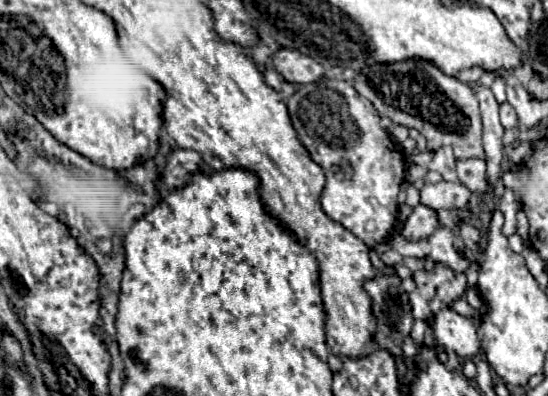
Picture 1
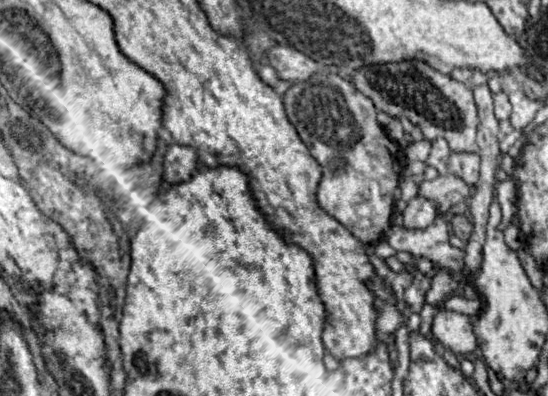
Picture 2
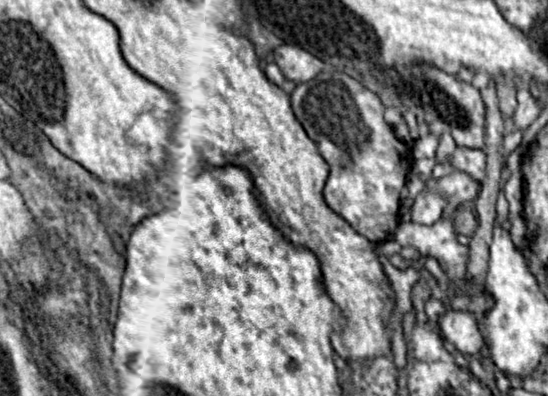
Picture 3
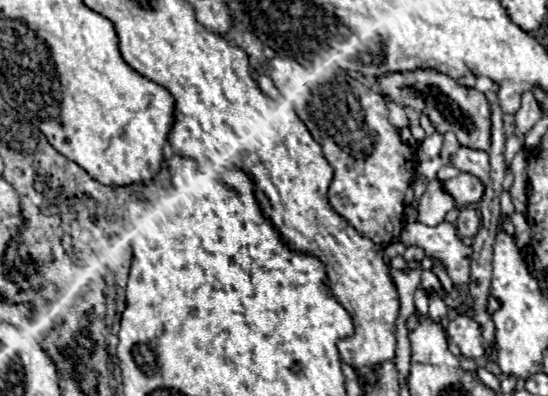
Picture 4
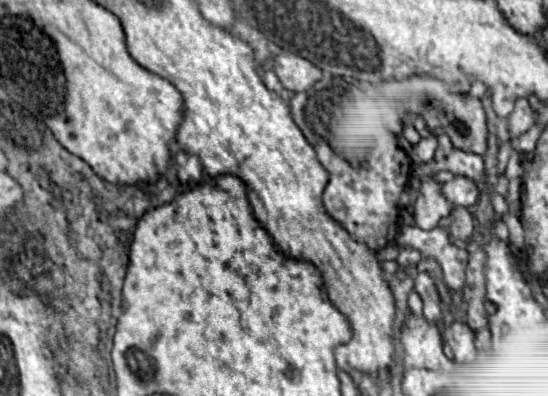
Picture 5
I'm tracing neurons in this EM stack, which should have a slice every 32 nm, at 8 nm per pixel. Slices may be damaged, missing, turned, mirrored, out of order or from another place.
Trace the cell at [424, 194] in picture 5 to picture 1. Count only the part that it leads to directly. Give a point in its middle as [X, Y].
[424, 221]

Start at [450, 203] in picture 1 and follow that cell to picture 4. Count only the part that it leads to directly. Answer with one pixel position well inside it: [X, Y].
[466, 190]

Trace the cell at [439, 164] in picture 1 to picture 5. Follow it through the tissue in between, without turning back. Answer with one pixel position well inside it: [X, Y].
[445, 146]

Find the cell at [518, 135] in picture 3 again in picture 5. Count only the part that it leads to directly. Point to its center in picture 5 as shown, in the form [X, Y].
[503, 158]

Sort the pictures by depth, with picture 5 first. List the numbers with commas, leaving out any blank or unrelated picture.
5, 4, 3, 2, 1

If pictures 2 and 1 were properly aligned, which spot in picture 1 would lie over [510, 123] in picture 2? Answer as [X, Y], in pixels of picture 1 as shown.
[515, 128]

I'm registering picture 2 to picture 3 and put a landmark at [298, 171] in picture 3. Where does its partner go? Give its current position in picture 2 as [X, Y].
[292, 173]

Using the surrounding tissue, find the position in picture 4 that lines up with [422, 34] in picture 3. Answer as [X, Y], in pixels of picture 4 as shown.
[426, 37]

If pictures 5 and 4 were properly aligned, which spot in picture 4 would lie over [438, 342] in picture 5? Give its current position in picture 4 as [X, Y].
[443, 338]

